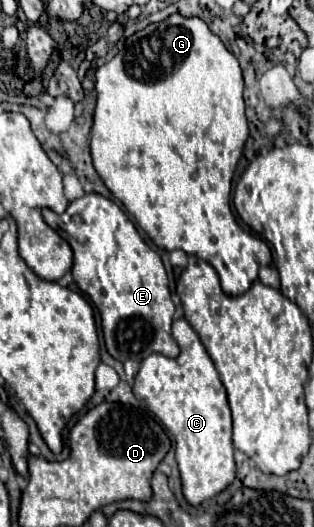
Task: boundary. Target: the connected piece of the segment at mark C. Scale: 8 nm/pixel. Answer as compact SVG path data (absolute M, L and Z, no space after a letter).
M178 319L172 323L172 335L180 345L180 355L176 359L158 353L146 357L136 373L132 391L138 399L146 401L148 409L174 435L182 493L184 499L196 507L222 493L236 479L236 465L232 457L232 417L226 389L196 331L186 319Z

